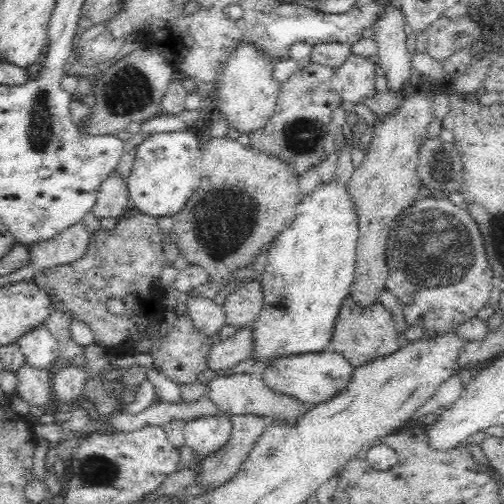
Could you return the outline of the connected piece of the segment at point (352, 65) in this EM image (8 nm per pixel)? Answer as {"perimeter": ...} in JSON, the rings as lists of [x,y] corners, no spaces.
{"perimeter":[[[348,54],[344,64],[332,76],[332,88],[340,94],[343,101],[353,105],[363,104],[365,99],[375,96],[375,79],[378,75],[375,58],[364,58]]]}

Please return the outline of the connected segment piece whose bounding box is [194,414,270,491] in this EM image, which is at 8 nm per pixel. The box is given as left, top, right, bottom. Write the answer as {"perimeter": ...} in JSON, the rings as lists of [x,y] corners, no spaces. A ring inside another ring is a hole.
{"perimeter":[[[232,414],[231,434],[228,442],[218,452],[208,455],[198,464],[200,473],[196,475],[195,484],[206,491],[222,486],[234,475],[254,448],[256,440],[270,421],[255,414]]]}

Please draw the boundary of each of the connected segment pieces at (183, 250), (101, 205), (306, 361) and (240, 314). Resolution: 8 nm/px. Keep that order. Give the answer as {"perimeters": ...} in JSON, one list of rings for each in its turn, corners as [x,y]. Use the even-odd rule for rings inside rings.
{"perimeters":[[[[205,137],[202,145],[200,187],[188,198],[186,205],[173,217],[173,231],[177,234],[179,252],[189,262],[202,266],[209,280],[228,276],[242,264],[256,260],[281,230],[292,224],[297,216],[297,207],[302,198],[298,187],[298,176],[283,160],[276,159],[254,147],[244,147],[238,140]]],[[[117,168],[100,184],[96,202],[91,209],[98,219],[122,218],[131,209],[127,180],[119,177]]],[[[325,351],[324,353],[300,354],[283,357],[265,365],[262,379],[268,387],[278,393],[296,397],[310,406],[330,400],[345,390],[352,378],[353,366],[340,354]]],[[[261,281],[242,283],[226,297],[222,304],[226,324],[236,328],[249,326],[260,316],[263,305]]]]}

